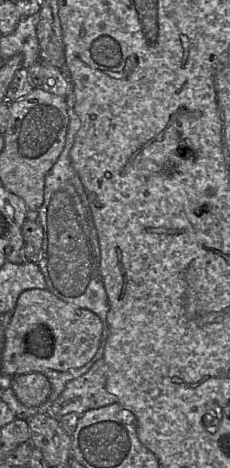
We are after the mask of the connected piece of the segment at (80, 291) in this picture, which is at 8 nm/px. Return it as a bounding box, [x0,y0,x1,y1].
[32,108,109,413]

